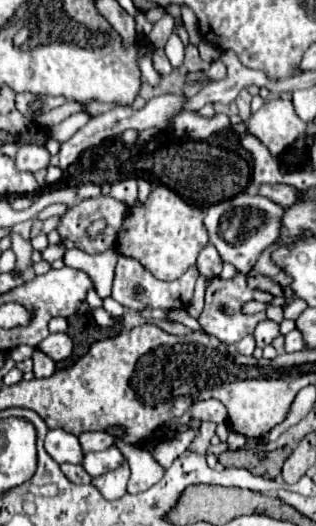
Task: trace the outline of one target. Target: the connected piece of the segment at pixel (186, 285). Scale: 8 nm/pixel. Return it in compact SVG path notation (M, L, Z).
M121 256L119 264L115 268L111 298L115 298L125 308L137 310L137 312L143 308L149 308L149 310L153 310L153 308L187 308L193 298L193 288L195 288L197 278L199 278L199 272L195 266L191 266L181 278L171 280L171 282L163 282L163 280L157 280L149 270L145 270L139 260L129 258L129 256Z

